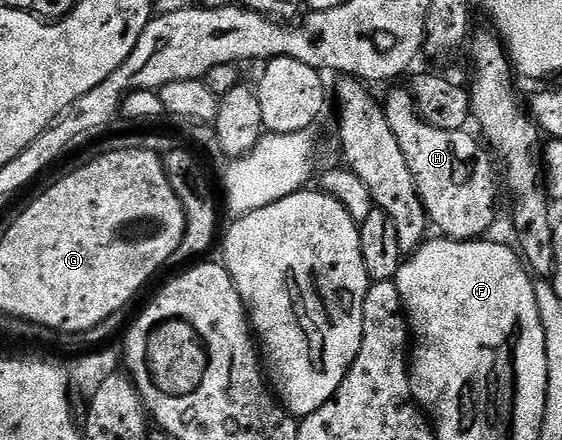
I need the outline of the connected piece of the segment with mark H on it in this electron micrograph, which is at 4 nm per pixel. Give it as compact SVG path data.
M409 88L392 90L386 101L384 100L384 108L388 127L392 127L392 135L396 135L396 143L400 143L404 159L408 159L408 171L412 171L412 179L416 179L422 206L425 207L426 216L430 218L433 228L438 228L442 232L439 234L456 241L472 241L489 234L486 232L493 227L494 216L498 213L500 177L499 174L498 177L494 174L494 165L490 162L491 154L484 148L483 142L477 136L469 137L469 132L432 127L427 121L423 121Z

